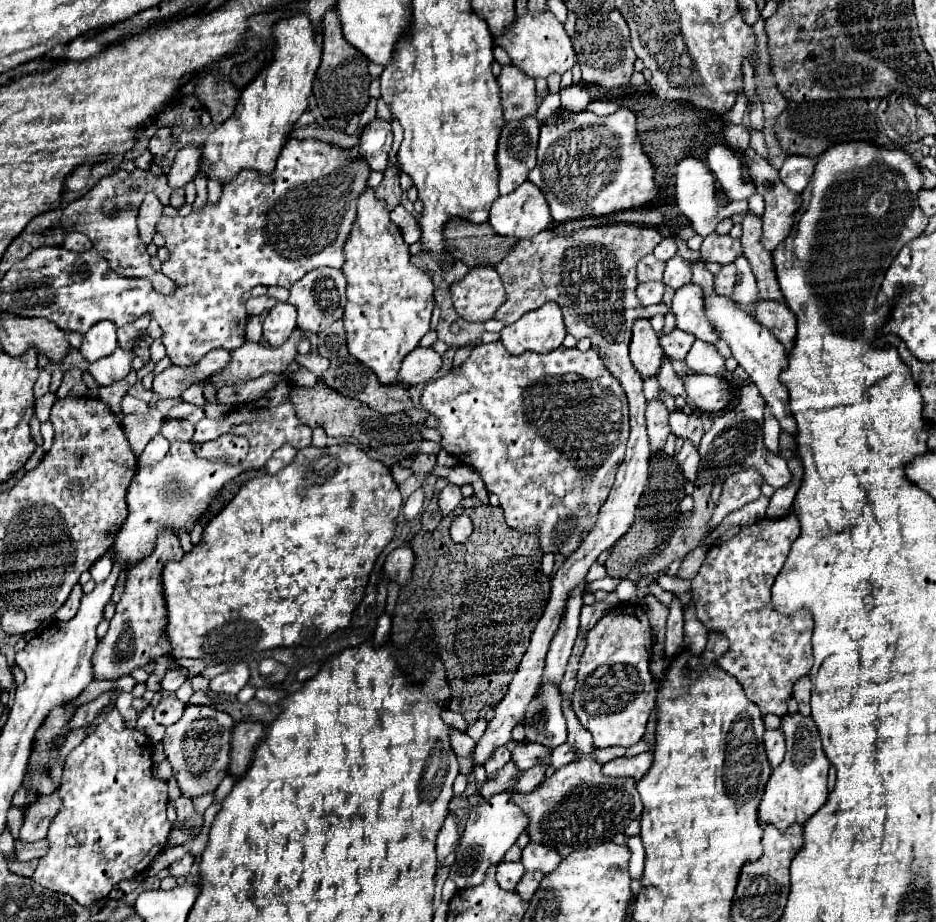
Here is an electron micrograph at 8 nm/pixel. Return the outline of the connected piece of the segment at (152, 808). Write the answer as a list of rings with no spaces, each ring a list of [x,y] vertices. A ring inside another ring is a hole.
[[[115,705],[103,707],[95,719],[85,725],[85,729],[85,739],[71,751],[71,757],[67,757],[67,769],[63,771],[63,781],[59,787],[61,809],[51,821],[45,837],[49,841],[49,851],[39,859],[39,865],[31,877],[51,891],[71,895],[81,905],[105,899],[117,883],[133,879],[137,873],[147,869],[157,853],[163,851],[171,831],[171,823],[165,817],[167,783],[155,779],[151,773],[153,745],[149,737],[139,729],[127,727]]]

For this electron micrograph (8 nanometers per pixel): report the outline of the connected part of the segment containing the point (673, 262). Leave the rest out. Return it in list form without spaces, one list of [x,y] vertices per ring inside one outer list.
[[[671,257],[665,263],[665,273],[663,273],[663,283],[671,289],[679,289],[691,281],[691,269],[685,263],[683,257]]]

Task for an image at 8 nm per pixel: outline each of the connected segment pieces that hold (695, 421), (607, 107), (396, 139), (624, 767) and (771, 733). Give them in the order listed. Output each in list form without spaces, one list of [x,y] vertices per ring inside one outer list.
[[[693,411],[693,413],[671,413],[669,415],[669,427],[677,437],[683,439],[691,439],[695,447],[699,447],[699,439],[703,435],[703,425],[707,425],[713,419],[713,413],[701,413],[701,411]]]
[[[591,101],[591,103],[587,105],[587,111],[595,113],[595,115],[611,115],[611,113],[615,113],[617,109],[619,109],[619,105],[613,103],[613,101]]]
[[[395,117],[391,119],[391,128],[393,133],[393,143],[391,146],[391,153],[389,153],[389,159],[391,159],[391,161],[395,161],[395,155],[397,155],[397,152],[403,140],[403,129],[401,125],[399,125],[399,121],[397,121]]]
[[[651,751],[649,753],[641,753],[637,757],[619,757],[619,759],[611,759],[603,765],[603,773],[609,777],[633,777],[635,781],[641,779],[647,769],[651,767]]]
[[[767,729],[763,743],[765,743],[765,753],[769,757],[769,765],[777,767],[783,761],[783,755],[785,755],[783,733],[779,729]]]

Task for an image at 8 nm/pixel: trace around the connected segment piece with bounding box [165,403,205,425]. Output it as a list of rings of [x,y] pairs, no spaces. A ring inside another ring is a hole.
[[[179,403],[165,417],[167,419],[177,419],[177,417],[179,419],[189,419],[195,425],[197,421],[201,421],[205,417],[205,411],[201,407],[197,407],[197,405],[193,405],[193,403]]]

